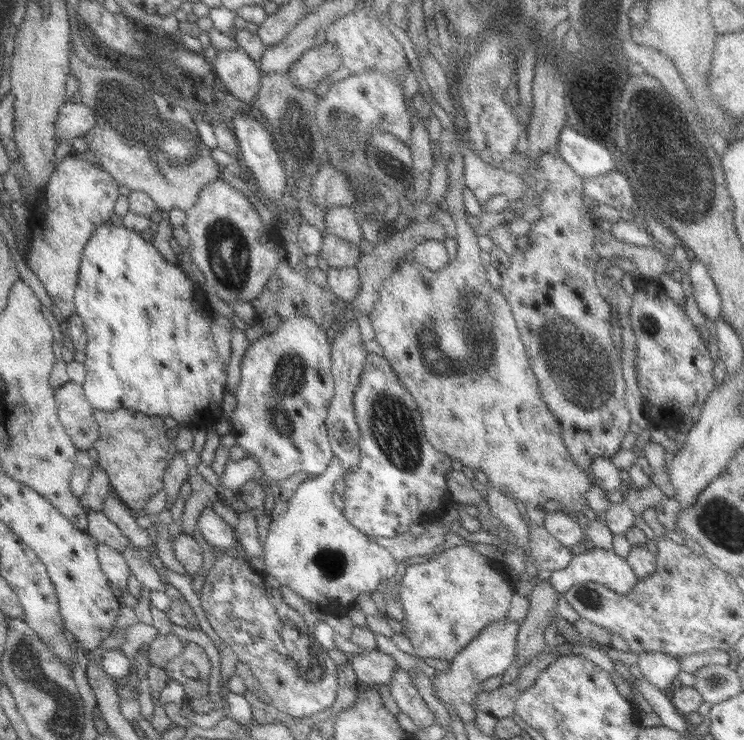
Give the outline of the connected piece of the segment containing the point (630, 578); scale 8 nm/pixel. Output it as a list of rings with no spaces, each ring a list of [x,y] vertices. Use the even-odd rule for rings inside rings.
[[[592,546],[578,555],[573,555],[567,566],[561,570],[551,572],[548,581],[558,593],[564,593],[570,585],[589,581],[599,583],[617,594],[631,594],[633,590],[636,590],[638,578],[625,559],[619,558],[613,550],[603,550]]]

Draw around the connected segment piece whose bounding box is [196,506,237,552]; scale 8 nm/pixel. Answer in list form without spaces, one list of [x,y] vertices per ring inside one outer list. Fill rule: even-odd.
[[[203,507],[196,523],[196,528],[201,530],[205,542],[213,548],[224,552],[226,548],[237,543],[233,529],[211,507]]]

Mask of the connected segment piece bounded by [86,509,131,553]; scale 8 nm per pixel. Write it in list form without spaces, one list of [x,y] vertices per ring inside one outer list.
[[[88,509],[86,519],[86,533],[98,544],[106,544],[120,553],[126,546],[131,545],[117,526],[109,522],[101,511]]]

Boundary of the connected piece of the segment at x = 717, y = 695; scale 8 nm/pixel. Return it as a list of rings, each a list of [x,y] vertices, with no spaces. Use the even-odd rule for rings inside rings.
[[[711,664],[691,673],[695,678],[692,689],[703,702],[713,705],[725,701],[725,670],[725,666]]]

